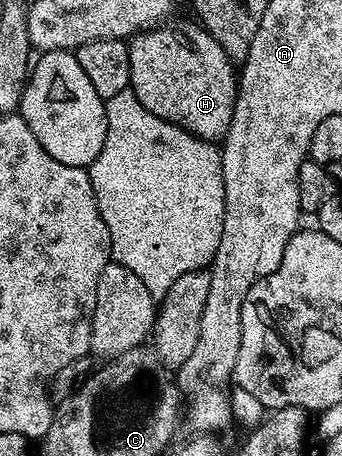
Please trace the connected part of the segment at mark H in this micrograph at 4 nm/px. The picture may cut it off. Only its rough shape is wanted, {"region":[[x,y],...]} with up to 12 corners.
{"region":[[193,20],[128,39],[147,112],[216,143],[239,74]]}

